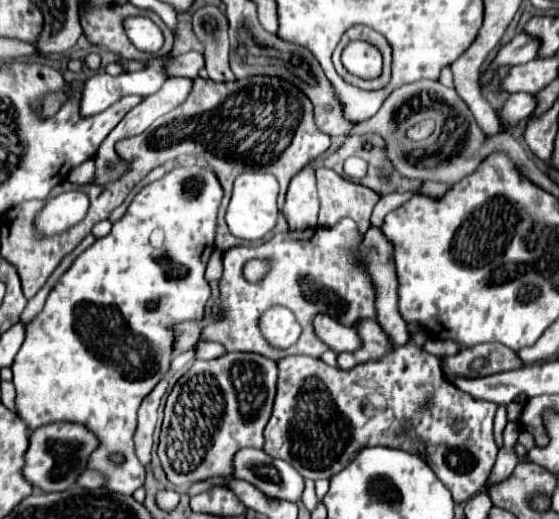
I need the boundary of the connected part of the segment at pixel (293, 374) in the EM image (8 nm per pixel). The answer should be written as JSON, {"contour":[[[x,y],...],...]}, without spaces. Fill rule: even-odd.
{"contour":[[[412,332],[406,344],[394,346],[382,358],[368,360],[350,370],[332,368],[320,358],[312,356],[286,356],[278,360],[278,394],[274,400],[272,418],[264,430],[264,452],[286,460],[304,478],[310,480],[332,478],[342,468],[346,468],[360,450],[368,446],[388,446],[406,452],[418,452],[442,480],[442,484],[452,492],[454,502],[470,500],[486,486],[490,470],[496,462],[498,446],[494,442],[492,426],[498,404],[476,400],[448,382],[440,372],[440,358],[424,350],[426,340],[426,332]]]}

